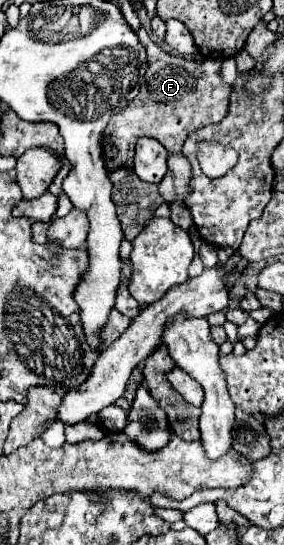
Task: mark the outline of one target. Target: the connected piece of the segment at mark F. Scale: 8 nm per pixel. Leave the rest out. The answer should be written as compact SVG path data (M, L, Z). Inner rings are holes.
M139 31L139 41L147 51L147 73L139 95L119 113L115 113L103 131L103 159L107 171L119 167L133 169L133 149L139 137L157 139L167 151L181 151L183 139L195 129L219 123L227 115L231 85L221 79L221 61L187 61L161 51L145 33Z

